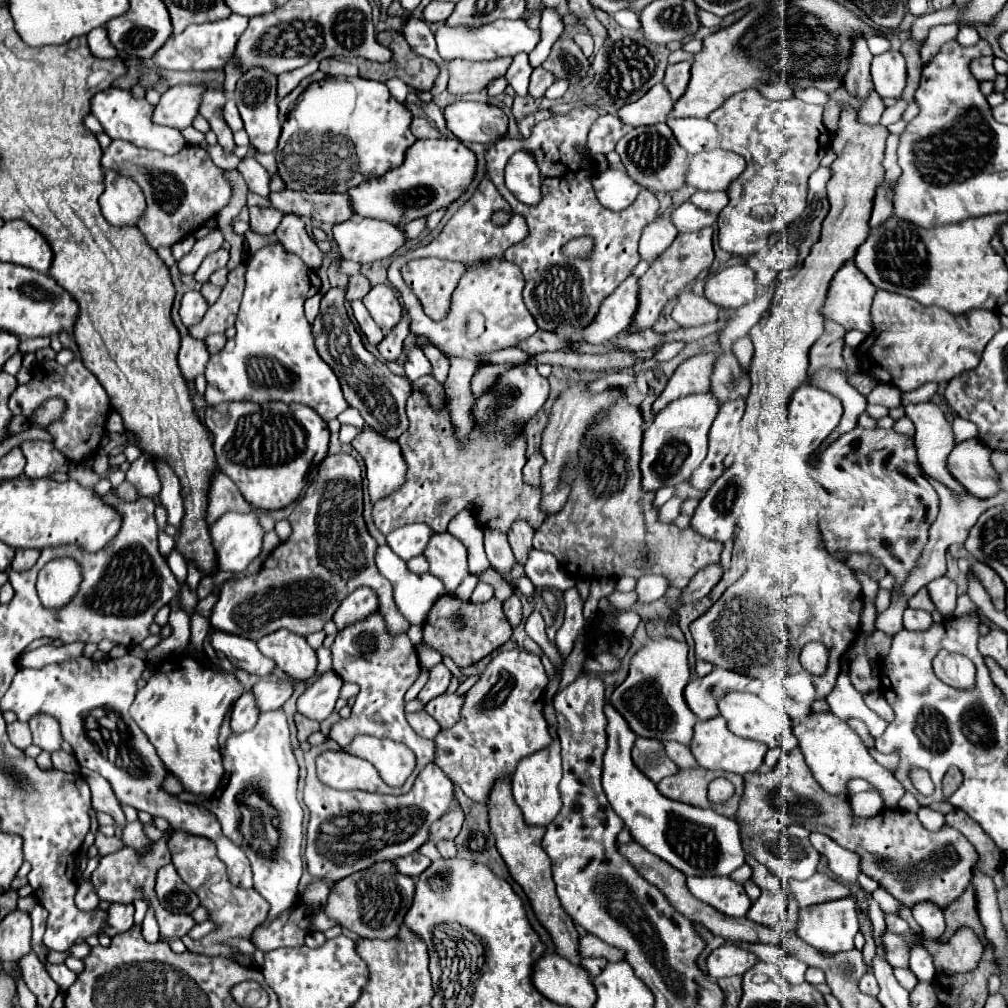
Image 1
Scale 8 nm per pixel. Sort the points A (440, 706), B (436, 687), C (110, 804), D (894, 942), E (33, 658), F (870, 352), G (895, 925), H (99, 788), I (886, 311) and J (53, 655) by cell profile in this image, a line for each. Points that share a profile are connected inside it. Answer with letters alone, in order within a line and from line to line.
A
B
C H
D
E J
F I
G

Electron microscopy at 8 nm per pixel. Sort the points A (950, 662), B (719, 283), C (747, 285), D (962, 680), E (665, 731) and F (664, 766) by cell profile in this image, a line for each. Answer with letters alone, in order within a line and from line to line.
A D
B C
E
F

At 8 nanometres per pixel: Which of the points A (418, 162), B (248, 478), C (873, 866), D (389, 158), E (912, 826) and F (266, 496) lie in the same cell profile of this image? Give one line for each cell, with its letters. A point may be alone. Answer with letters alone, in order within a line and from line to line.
A
B F
C E
D

